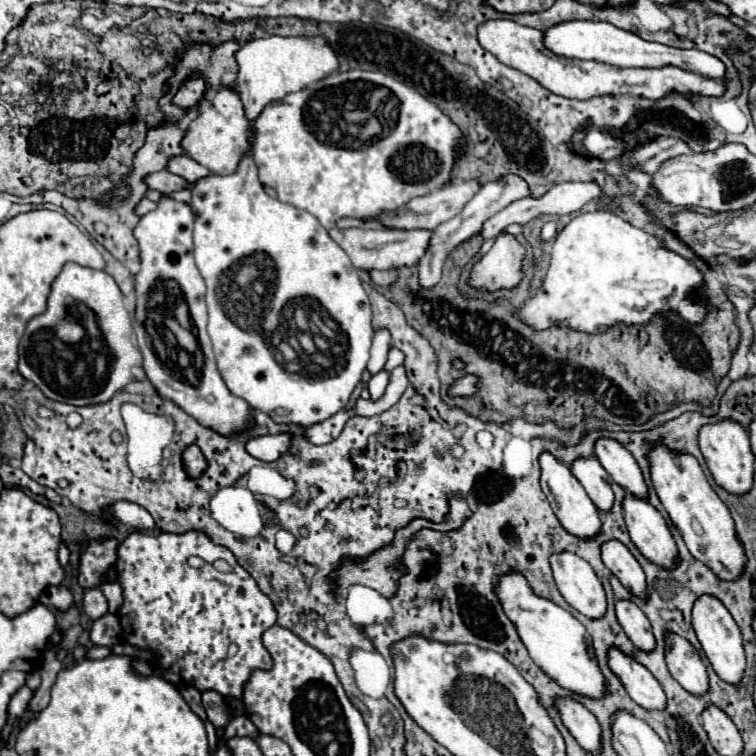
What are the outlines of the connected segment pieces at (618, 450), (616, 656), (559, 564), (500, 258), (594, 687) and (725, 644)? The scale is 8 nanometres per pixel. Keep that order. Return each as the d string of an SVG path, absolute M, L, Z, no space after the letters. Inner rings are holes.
M600 438L596 442L596 458L612 476L612 480L620 484L628 494L640 500L648 498L648 486L644 482L642 470L636 464L634 456L622 444L618 444L616 440Z
M610 648L610 668L618 674L622 684L626 686L630 698L646 710L664 710L666 694L658 680L636 660L624 656L620 650Z
M572 552L550 558L554 580L564 600L580 614L598 620L606 614L606 592L592 566Z
M500 232L488 254L474 262L468 278L468 286L474 290L486 288L488 292L512 290L524 278L522 260L526 248L516 240L516 236Z
M508 572L502 576L496 586L496 594L504 606L506 616L516 624L516 630L528 648L530 658L542 668L542 672L546 672L558 686L572 694L594 700L606 696L606 678L594 660L594 652L590 652L592 638L568 610L546 598L538 598L528 586L526 578L518 572Z
M700 596L692 610L692 626L698 634L698 640L702 644L702 650L706 658L710 660L714 672L728 684L740 684L746 668L746 656L742 648L742 634L740 628L734 624L734 618L726 610L726 606L712 596Z

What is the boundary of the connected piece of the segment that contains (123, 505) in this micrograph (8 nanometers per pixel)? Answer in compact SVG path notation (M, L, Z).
M116 502L116 504L112 504L108 510L114 512L114 516L116 516L120 522L132 526L134 530L148 530L148 532L150 532L150 530L154 530L154 526L156 526L156 524L154 524L154 518L150 516L150 512L148 512L146 508L134 504L134 502Z

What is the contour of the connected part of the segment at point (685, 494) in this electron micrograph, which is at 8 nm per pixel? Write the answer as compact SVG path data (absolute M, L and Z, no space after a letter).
M662 444L654 446L648 452L648 460L652 466L654 490L662 506L666 508L672 524L680 530L690 554L706 564L720 580L738 580L738 576L742 576L742 568L746 566L746 554L742 542L736 536L730 510L712 490L698 460L690 454L670 452Z

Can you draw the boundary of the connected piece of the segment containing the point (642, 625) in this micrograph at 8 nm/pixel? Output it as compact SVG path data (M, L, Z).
M618 600L616 602L616 616L618 616L618 622L622 624L626 636L632 640L632 644L636 648L640 648L642 652L652 652L656 648L650 620L634 602Z

